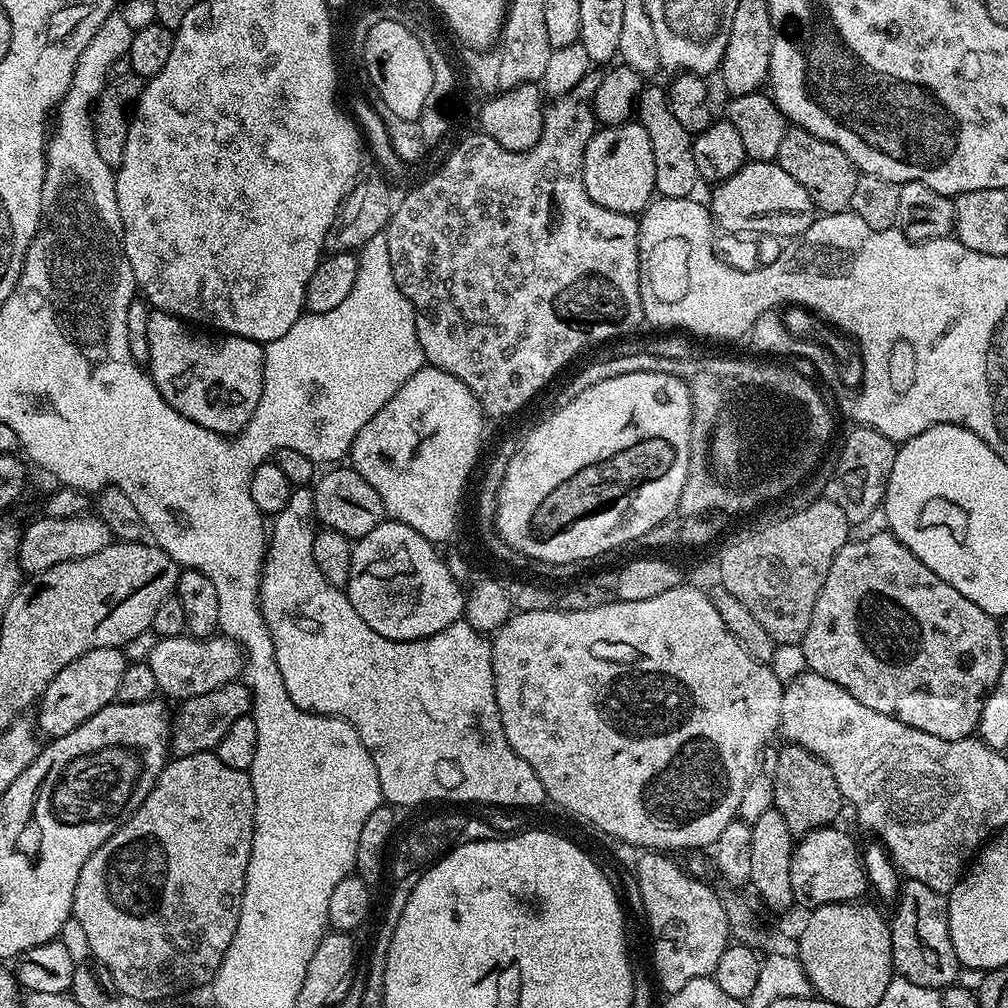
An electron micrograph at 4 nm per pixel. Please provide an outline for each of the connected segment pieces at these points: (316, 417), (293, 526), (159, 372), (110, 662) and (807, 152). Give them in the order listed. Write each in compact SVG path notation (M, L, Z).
M384 235L370 238L359 250L358 255L360 257L358 278L355 279L349 297L337 309L326 310L325 314L305 311L298 322L290 326L290 330L286 330L286 334L282 334L282 338L274 338L268 343L272 347L272 448L275 452L298 450L302 454L306 454L306 458L310 458L317 466L332 466L343 461L340 459L343 456L345 459L352 451L352 443L354 438L358 438L358 430L362 430L362 426L366 426L366 422L370 422L370 418L374 418L374 414L378 414L378 410L382 410L382 406L386 406L386 402L390 402L390 398L394 398L394 394L398 394L398 390L403 384L426 364L424 351L418 342L416 312L413 304L398 290L397 283L394 282L393 267L390 266L390 250L386 246Z
M308 486L293 487L290 502L281 512L277 512L270 524L268 550L264 553L264 569L260 575L260 609L264 615L266 626L274 638L274 654L278 670L282 670L282 682L286 682L286 694L296 706L307 712L316 712L320 716L341 716L362 738L366 750L370 750L370 758L374 758L374 766L378 770L378 778L384 785L384 800L389 805L420 805L428 801L428 796L445 796L448 802L475 802L478 804L499 804L509 808L531 808L545 803L544 787L538 774L524 759L506 742L506 734L502 730L502 718L498 714L498 698L494 688L494 666L492 665L492 641L480 629L472 627L467 620L456 620L446 630L421 640L391 640L382 638L378 630L370 630L362 618L358 618L358 610L350 602L344 588L336 588L326 578L322 578L322 570L318 570L318 562L314 562L314 538L318 531L315 517L316 507L312 497L312 488Z
M155 310L148 314L146 338L150 342L147 371L162 398L166 398L178 414L229 438L248 425L258 406L258 398L262 398L264 345L241 336L209 334L168 312Z
M99 648L82 654L82 658L74 658L74 662L70 662L66 670L62 670L58 678L54 678L54 682L50 682L39 701L39 731L43 735L45 732L45 737L55 738L78 730L82 722L86 722L94 714L98 714L98 710L116 700L122 674L126 674L129 662L124 648Z
M790 126L786 130L785 136L782 137L775 163L780 164L782 170L786 170L786 174L790 174L790 178L794 178L794 182L798 182L802 186L802 190L806 190L806 194L810 194L814 206L821 213L847 212L851 209L858 173L854 162L850 162L850 158L846 158L846 154L842 154L842 150L838 146L834 146L834 142L826 142L826 138L818 138L806 130Z

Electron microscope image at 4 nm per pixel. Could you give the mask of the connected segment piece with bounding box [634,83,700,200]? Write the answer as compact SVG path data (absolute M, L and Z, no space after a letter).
M649 83L640 91L634 116L638 123L646 130L646 134L650 134L650 147L654 150L654 182L656 183L656 192L663 198L689 199L695 193L692 191L695 190L696 184L698 185L700 180L698 166L694 166L693 133L688 132L686 126L682 126L682 122L678 122L678 118L674 118L674 114L670 110L667 91L663 87L659 88L658 85Z

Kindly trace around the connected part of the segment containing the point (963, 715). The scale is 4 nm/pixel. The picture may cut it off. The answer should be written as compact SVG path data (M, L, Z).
M891 531L883 532L876 540L870 540L865 544L852 545L846 548L842 546L838 550L839 559L830 574L826 574L826 582L818 594L818 602L814 602L814 614L810 618L810 626L806 630L800 646L805 652L807 671L822 674L822 678L830 678L842 690L854 694L862 706L870 706L870 710L878 710L887 716L893 716L898 722L906 726L914 726L926 734L934 734L934 738L946 738L947 740L969 739L979 729L980 715L984 709L985 700L1000 681L1002 670L1006 666L1006 650L1002 646L1000 626L997 617L986 614L982 606L974 606L970 598L958 594L950 582L938 578L934 570L930 570L902 543Z

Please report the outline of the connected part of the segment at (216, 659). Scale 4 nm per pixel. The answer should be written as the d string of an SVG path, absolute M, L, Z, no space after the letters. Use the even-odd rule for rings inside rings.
M185 634L159 637L148 652L146 663L154 674L157 689L165 692L165 697L173 696L176 702L183 702L239 681L246 661L243 648L223 634L213 634L207 638Z

